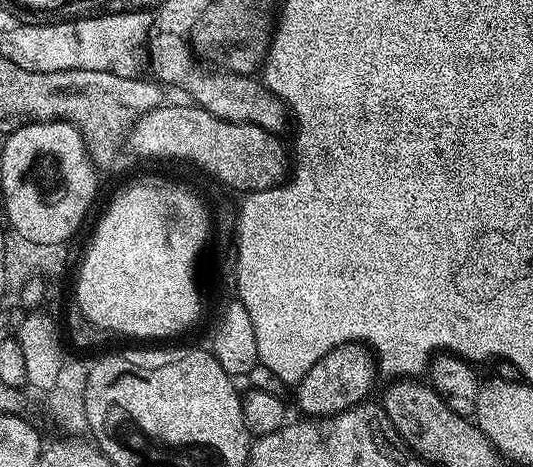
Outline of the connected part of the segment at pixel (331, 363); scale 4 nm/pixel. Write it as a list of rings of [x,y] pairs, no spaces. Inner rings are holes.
[[[348,342],[345,346],[334,348],[295,387],[296,402],[300,405],[301,415],[327,416],[341,414],[351,406],[361,405],[369,397],[372,385],[378,379],[378,367],[373,351],[359,342]]]

